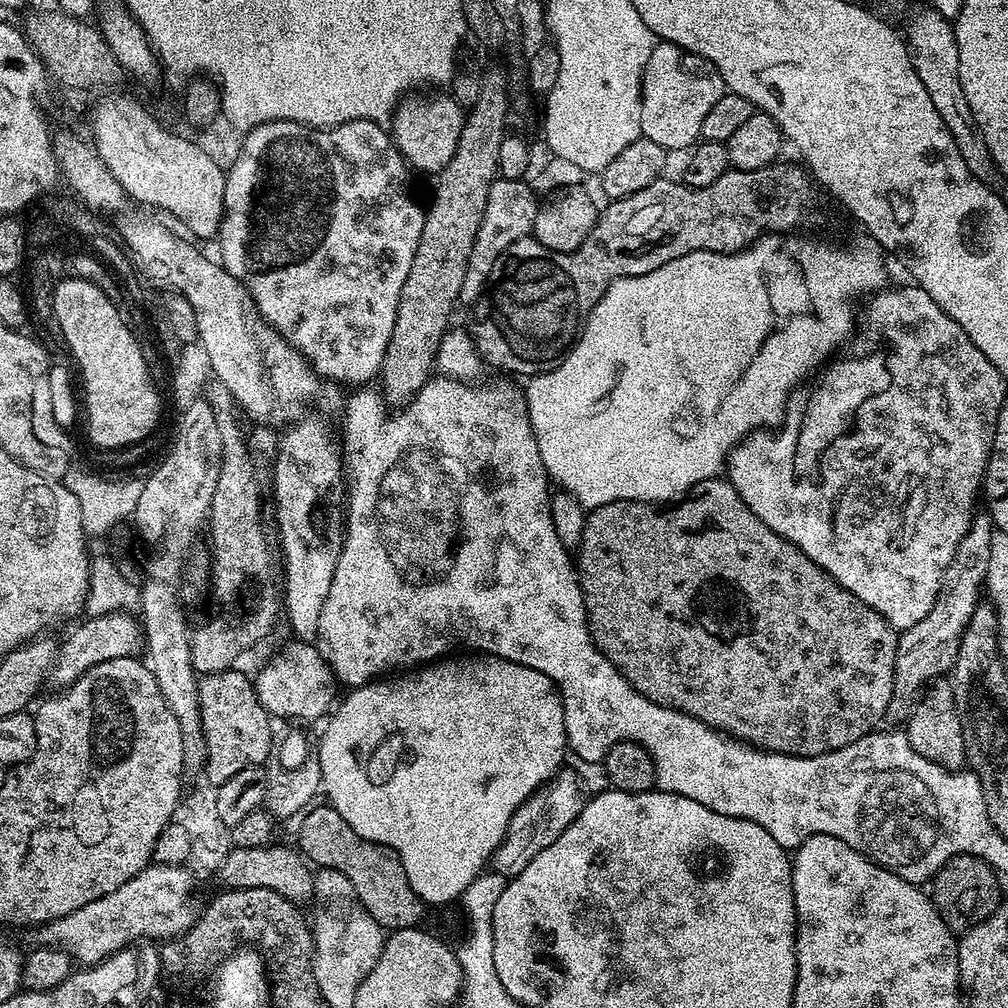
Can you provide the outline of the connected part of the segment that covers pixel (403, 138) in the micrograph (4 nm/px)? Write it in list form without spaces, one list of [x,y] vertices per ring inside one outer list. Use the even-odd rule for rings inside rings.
[[[420,94],[409,95],[396,105],[390,121],[390,135],[400,155],[415,171],[417,168],[420,172],[438,174],[446,166],[446,162],[454,158],[454,150],[458,150],[466,112],[451,95],[416,95]]]

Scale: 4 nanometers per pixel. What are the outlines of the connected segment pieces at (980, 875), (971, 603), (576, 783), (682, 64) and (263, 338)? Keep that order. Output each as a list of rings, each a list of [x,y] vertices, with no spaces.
[[[955,856],[936,871],[930,881],[930,895],[940,917],[948,923],[953,933],[960,934],[982,922],[999,906],[1002,899],[1000,880],[996,869],[977,856]]]
[[[977,511],[962,542],[958,542],[958,550],[954,550],[950,566],[946,566],[946,574],[942,578],[938,598],[934,598],[934,606],[930,606],[930,614],[926,614],[922,622],[914,622],[914,626],[899,633],[896,646],[896,676],[892,680],[892,690],[897,701],[915,701],[918,693],[929,681],[951,673],[958,646],[962,642],[962,634],[981,601],[982,585],[988,578],[993,531],[992,517],[987,511]]]
[[[567,770],[557,772],[539,790],[532,792],[530,798],[526,798],[526,802],[518,806],[518,810],[514,810],[514,818],[510,818],[510,826],[506,826],[504,840],[492,855],[491,871],[506,878],[522,874],[530,858],[534,858],[534,854],[542,854],[542,850],[546,850],[550,842],[555,842],[558,834],[562,834],[562,830],[566,830],[566,826],[570,826],[570,822],[574,822],[574,818],[582,814],[585,803],[586,795],[584,796],[584,788],[580,785],[579,774]]]
[[[667,42],[652,48],[643,86],[640,135],[672,154],[691,149],[701,139],[702,121],[726,91],[722,74],[709,60]]]
[[[136,216],[133,220],[126,221],[120,232],[124,235],[122,240],[130,253],[136,272],[143,279],[145,276],[149,285],[171,285],[182,290],[186,302],[193,307],[197,316],[197,334],[200,344],[206,348],[215,379],[222,386],[226,386],[226,390],[230,390],[237,405],[243,411],[245,408],[260,426],[277,426],[276,424],[284,423],[287,425],[295,421],[305,411],[303,408],[319,394],[321,377],[316,375],[308,359],[297,348],[290,346],[288,340],[277,334],[261,318],[247,286],[231,276],[223,264],[213,257],[212,261],[210,257],[203,256],[194,245],[187,244],[180,236],[175,236],[166,225],[159,224],[152,216]]]

